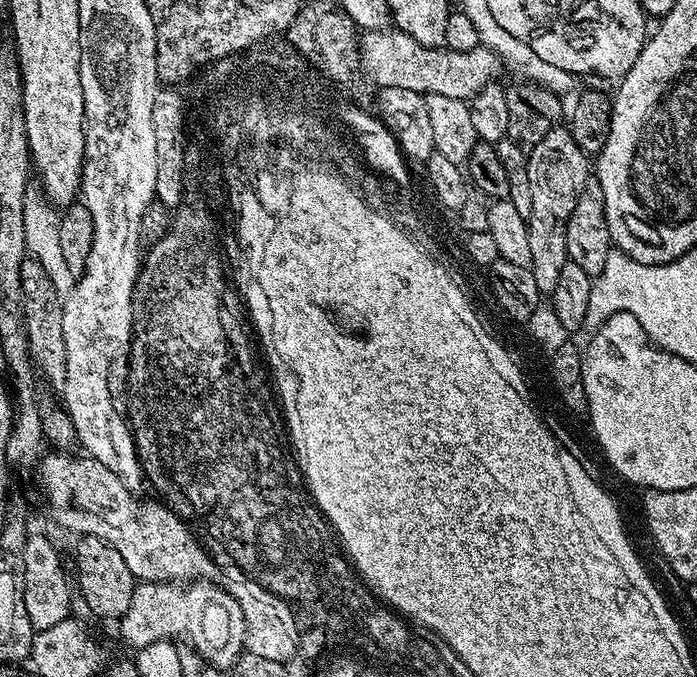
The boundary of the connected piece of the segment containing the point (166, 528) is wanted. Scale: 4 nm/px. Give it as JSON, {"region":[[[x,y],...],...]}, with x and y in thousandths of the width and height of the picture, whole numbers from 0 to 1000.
{"region":[[[218,742],[212,756],[204,750],[198,756],[198,771],[187,780],[187,790],[174,805],[172,815],[179,826],[181,836],[194,846],[197,858],[240,858],[281,857],[288,851],[293,857],[310,857],[316,851],[316,839],[287,811],[284,799],[275,793],[277,783],[265,770],[260,768],[242,749],[230,742]]]}

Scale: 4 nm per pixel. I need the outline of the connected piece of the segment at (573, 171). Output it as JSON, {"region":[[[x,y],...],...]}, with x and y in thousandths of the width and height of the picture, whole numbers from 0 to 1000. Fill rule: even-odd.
{"region":[[[812,192],[806,210],[789,213],[789,208],[778,205],[776,210],[762,214],[758,226],[756,257],[760,261],[763,292],[759,343],[762,352],[769,352],[769,331],[778,337],[789,337],[789,331],[801,331],[801,325],[812,325],[819,319],[828,291],[842,269],[838,264],[838,242],[844,233],[821,204],[812,204]],[[812,238],[818,241],[818,248],[806,245]]]}

